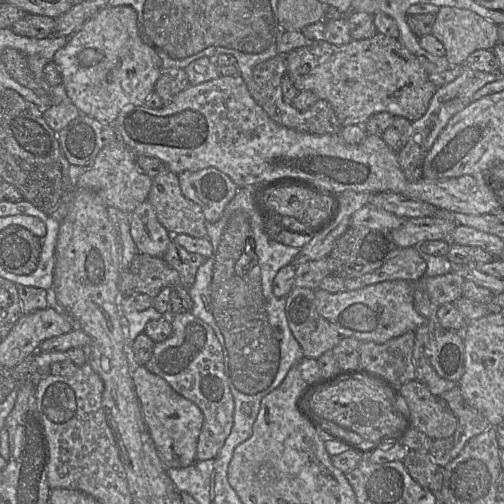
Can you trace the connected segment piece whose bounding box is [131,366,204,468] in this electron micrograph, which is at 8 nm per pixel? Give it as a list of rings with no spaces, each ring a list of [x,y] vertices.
[[[138,366],[131,372],[142,414],[158,454],[166,468],[185,468],[194,464],[204,416],[192,401],[177,393],[162,377]]]

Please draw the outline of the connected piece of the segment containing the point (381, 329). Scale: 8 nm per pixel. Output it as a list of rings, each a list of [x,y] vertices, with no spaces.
[[[392,280],[379,282],[361,289],[330,293],[325,290],[315,290],[317,312],[330,322],[342,338],[353,337],[360,342],[385,343],[407,332],[415,332],[422,324],[424,317],[417,312],[414,306],[415,283],[406,280]]]

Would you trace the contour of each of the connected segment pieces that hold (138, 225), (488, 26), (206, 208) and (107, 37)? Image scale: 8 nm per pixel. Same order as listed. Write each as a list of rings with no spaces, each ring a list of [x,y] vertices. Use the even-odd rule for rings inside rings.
[[[148,201],[139,204],[130,214],[130,233],[139,253],[162,258],[172,235],[158,221],[154,207]]]
[[[442,6],[432,34],[444,45],[449,64],[456,66],[476,50],[492,50],[498,42],[498,25],[471,10]]]
[[[214,167],[178,175],[182,194],[198,204],[209,223],[217,222],[238,191],[233,180]]]
[[[108,5],[98,11],[55,53],[53,62],[61,72],[69,99],[80,113],[108,125],[112,125],[127,107],[145,106],[157,80],[165,72],[161,58],[142,41],[137,13],[130,6]],[[85,49],[101,52],[103,59],[94,66],[82,66],[78,55]]]

